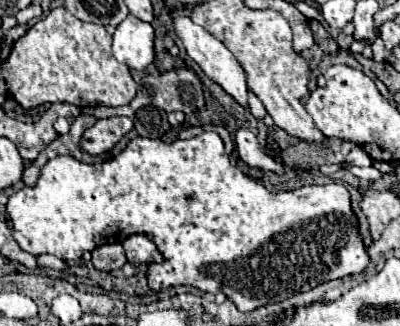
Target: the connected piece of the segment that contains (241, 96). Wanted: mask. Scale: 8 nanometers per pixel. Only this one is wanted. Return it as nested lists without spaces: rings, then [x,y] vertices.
[[[176,18],[174,20],[174,28],[176,28],[176,34],[180,36],[188,56],[204,70],[204,74],[220,84],[244,110],[248,110],[248,86],[246,86],[246,74],[244,74],[244,68],[238,64],[238,60],[234,58],[234,54],[220,42],[216,40],[210,32],[206,32],[202,26],[194,24],[190,18]]]

